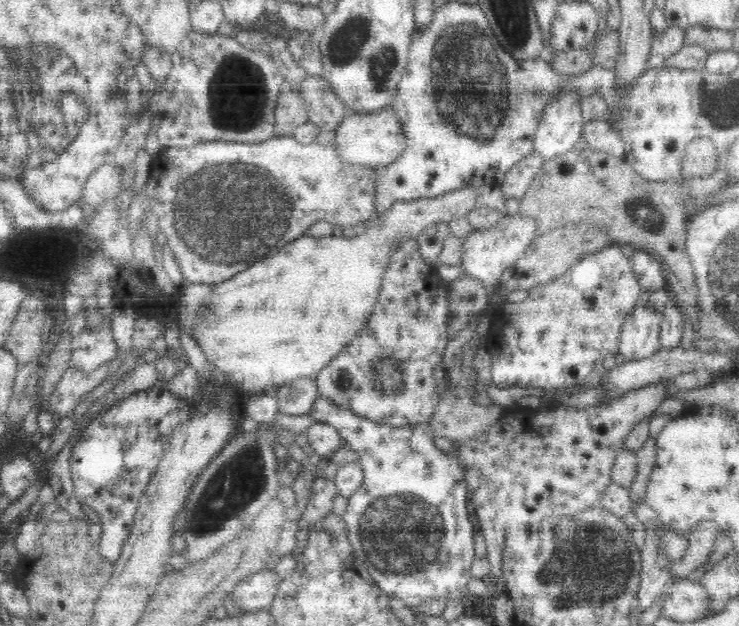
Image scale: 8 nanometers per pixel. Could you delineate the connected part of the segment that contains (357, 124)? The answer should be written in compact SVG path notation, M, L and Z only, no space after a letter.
M388 105L377 111L349 112L336 126L331 137L344 161L384 169L400 156L400 152L396 150L396 136L405 135L404 130L400 132L402 126L396 111L392 105Z

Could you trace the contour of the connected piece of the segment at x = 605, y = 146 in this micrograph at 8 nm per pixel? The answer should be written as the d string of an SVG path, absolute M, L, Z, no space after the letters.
M610 119L588 121L583 126L583 144L594 150L608 151L616 156L624 156L622 138L619 136L619 130L612 127Z

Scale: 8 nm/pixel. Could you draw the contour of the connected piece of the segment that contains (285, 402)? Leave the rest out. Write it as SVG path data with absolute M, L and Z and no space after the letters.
M312 377L294 379L276 389L279 411L290 415L310 413L319 392Z

